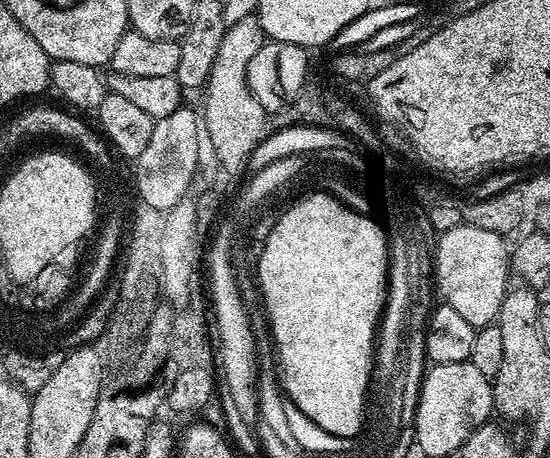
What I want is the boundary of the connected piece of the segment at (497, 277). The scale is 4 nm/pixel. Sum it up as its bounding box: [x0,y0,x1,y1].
[435,225,510,329]

